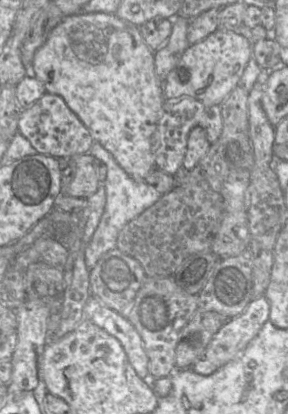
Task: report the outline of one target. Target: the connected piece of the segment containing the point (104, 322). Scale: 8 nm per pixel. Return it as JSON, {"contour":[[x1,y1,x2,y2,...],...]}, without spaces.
{"contour":[[90,296,84,306,84,317,114,336,122,345,136,374,144,379,148,374,149,358,143,341,130,321]]}

